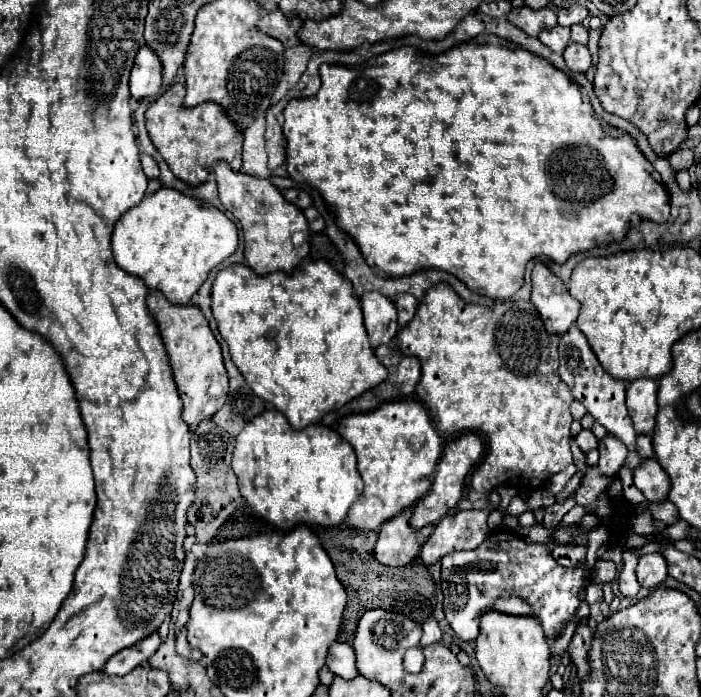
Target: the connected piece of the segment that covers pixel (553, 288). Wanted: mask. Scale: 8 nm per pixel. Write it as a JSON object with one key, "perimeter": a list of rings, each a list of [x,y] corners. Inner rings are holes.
{"perimeter":[[[536,262],[532,268],[532,302],[538,308],[542,322],[550,334],[564,334],[580,314],[578,300],[570,296],[566,284],[554,272],[550,272],[542,262]]]}

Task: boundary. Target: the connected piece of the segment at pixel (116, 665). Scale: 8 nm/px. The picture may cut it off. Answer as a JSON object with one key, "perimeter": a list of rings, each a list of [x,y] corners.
{"perimeter":[[[154,632],[150,636],[146,636],[144,640],[140,640],[138,644],[114,654],[108,662],[106,662],[106,668],[104,672],[106,674],[112,674],[112,676],[122,676],[122,674],[128,674],[130,670],[134,670],[136,666],[140,666],[142,662],[146,662],[160,646],[160,634]]]}

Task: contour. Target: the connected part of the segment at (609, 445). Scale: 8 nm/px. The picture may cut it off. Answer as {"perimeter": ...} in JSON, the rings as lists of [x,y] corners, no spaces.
{"perimeter":[[[608,434],[606,438],[598,440],[598,452],[600,452],[600,460],[598,460],[600,472],[606,476],[614,476],[618,468],[624,464],[628,448],[622,444],[622,440]]]}

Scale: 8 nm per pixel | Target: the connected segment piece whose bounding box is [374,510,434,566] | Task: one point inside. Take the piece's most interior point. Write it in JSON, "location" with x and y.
{"location":[398,544]}

